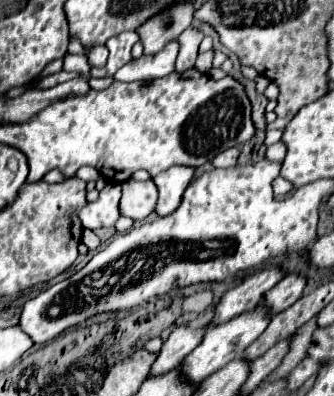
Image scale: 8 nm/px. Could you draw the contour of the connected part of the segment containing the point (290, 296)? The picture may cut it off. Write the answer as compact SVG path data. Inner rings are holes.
M298 273L286 275L274 289L270 289L266 293L262 305L270 307L274 313L284 311L284 309L288 309L292 303L296 303L300 299L304 287L306 287L306 277L304 275L298 275Z

